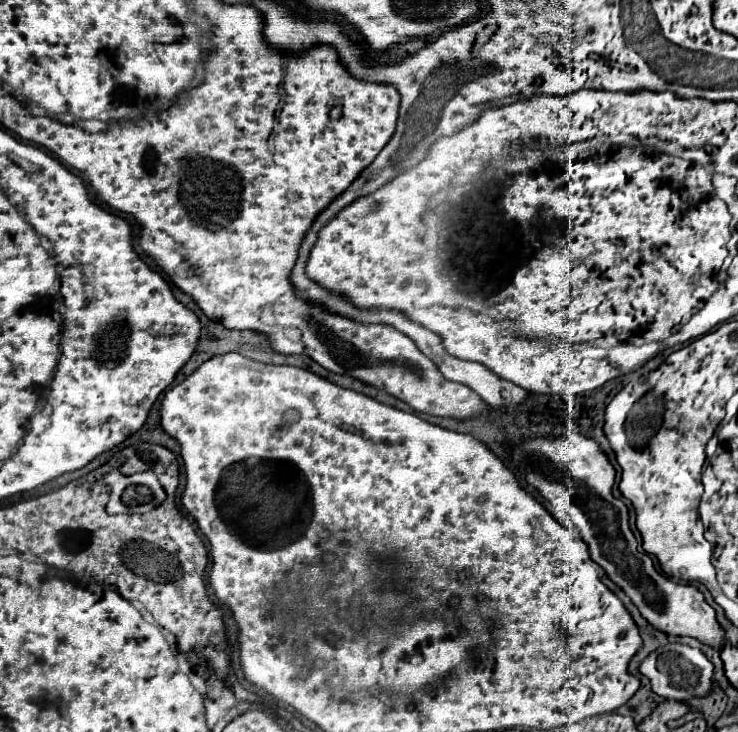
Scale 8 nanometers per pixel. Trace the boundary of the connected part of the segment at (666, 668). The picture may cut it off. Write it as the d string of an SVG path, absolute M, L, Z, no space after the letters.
M667 644L663 648L659 648L657 652L653 652L643 664L641 664L641 672L645 676L649 676L651 680L651 690L667 700L679 700L679 702L687 702L693 696L695 698L703 698L711 692L715 680L713 680L713 664L705 658L705 654L697 648L685 646L685 644Z

